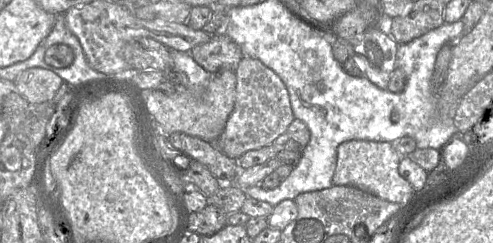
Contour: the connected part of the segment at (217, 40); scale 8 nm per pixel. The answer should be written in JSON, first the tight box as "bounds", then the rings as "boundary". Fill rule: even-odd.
{"bounds":[189,34,244,74],"boundary":[[[226,34],[212,35],[207,43],[195,46],[189,53],[210,74],[235,71],[244,57],[240,47]]]}

